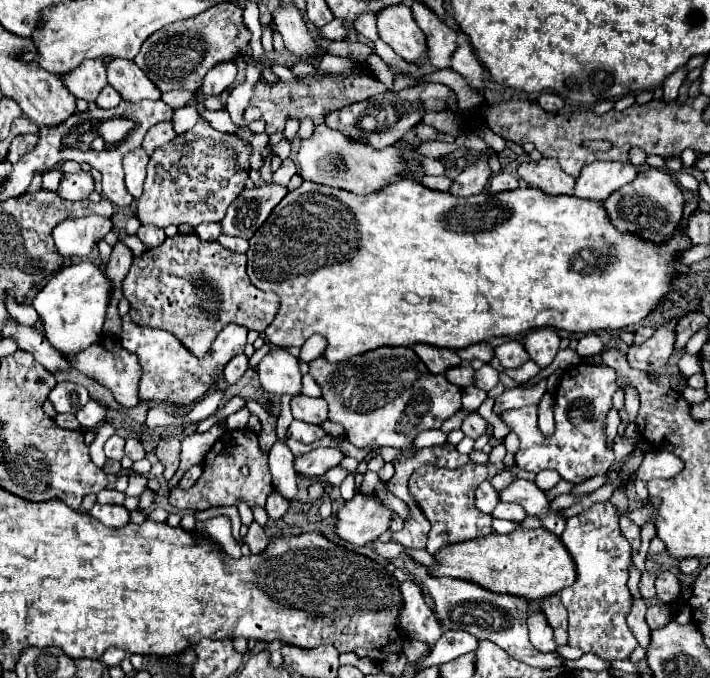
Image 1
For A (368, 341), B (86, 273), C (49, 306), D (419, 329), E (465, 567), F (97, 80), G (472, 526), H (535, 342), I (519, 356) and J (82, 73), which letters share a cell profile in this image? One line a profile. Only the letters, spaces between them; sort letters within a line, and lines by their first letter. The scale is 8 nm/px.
A D
B C
E
F J
G
H
I

